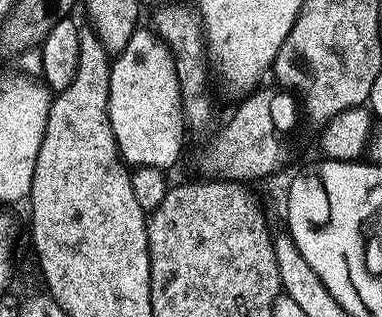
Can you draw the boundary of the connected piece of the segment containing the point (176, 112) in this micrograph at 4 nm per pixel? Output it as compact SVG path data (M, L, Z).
M138 29L127 41L127 45L112 60L111 93L109 94L109 120L117 150L130 168L160 167L170 169L181 155L181 141L185 129L185 111L181 108L183 94L176 62L169 47L149 29Z

